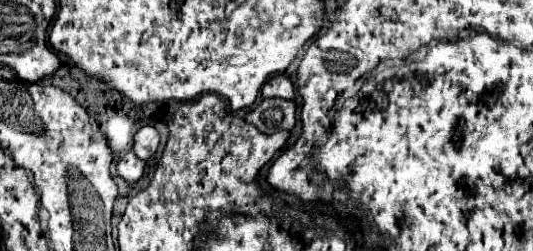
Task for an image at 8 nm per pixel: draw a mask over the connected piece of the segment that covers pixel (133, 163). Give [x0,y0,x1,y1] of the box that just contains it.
[116,151,144,181]

